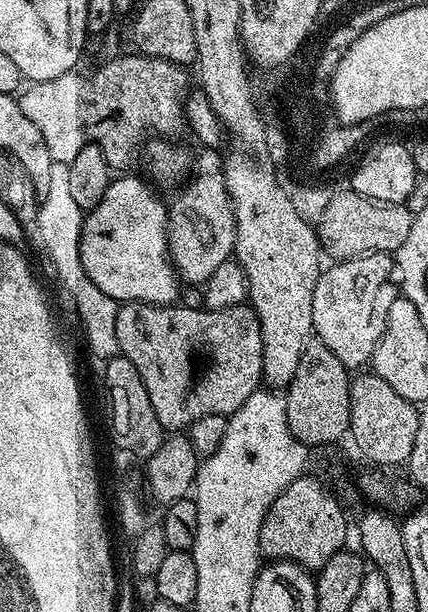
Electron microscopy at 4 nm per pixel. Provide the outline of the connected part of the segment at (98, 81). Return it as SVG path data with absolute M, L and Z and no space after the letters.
M134 56L115 57L92 73L72 71L65 75L57 75L57 79L36 81L28 84L28 89L24 88L18 94L21 111L25 111L26 117L37 126L37 131L41 131L52 161L70 163L77 159L77 151L81 151L81 147L99 145L103 148L103 154L107 157L107 163L112 170L123 171L126 170L123 168L134 159L135 152L139 148L139 152L144 148L148 139L171 139L179 128L184 128L185 98L189 93L188 70L165 59Z

